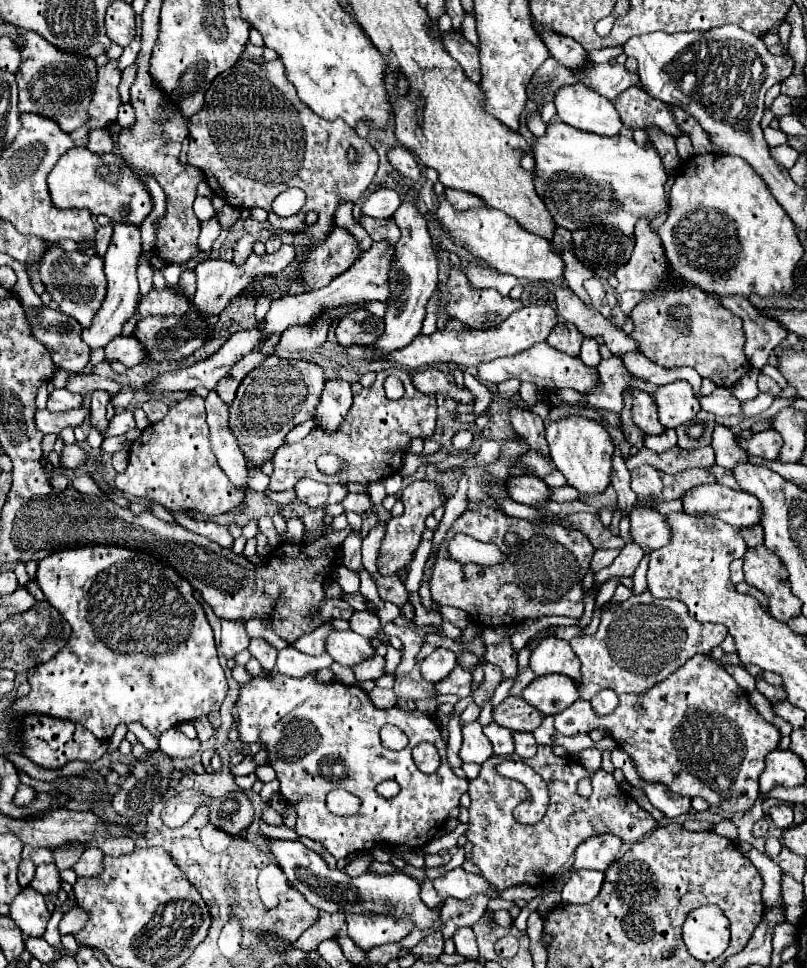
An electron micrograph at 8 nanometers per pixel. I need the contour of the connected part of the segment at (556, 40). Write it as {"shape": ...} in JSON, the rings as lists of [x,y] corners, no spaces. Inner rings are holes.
{"shape":[[[547,32],[543,36],[543,42],[549,48],[549,54],[571,70],[581,70],[581,66],[585,66],[585,62],[589,62],[587,50],[581,44],[577,44],[573,38]]]}

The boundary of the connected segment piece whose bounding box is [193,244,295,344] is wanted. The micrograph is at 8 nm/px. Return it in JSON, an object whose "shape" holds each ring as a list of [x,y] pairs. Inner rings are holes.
{"shape":[[[283,244],[279,248],[279,252],[275,252],[275,254],[265,254],[265,256],[251,254],[243,266],[235,266],[233,262],[225,262],[225,260],[205,260],[205,262],[201,262],[195,268],[195,274],[197,274],[197,292],[193,296],[193,306],[205,318],[205,324],[207,324],[205,344],[213,338],[213,328],[215,328],[215,324],[219,320],[219,314],[229,306],[231,298],[235,298],[241,290],[245,290],[249,286],[249,282],[253,278],[257,278],[259,274],[261,276],[265,276],[265,274],[277,274],[277,272],[281,272],[291,262],[295,262],[295,250],[293,250],[291,244]]]}

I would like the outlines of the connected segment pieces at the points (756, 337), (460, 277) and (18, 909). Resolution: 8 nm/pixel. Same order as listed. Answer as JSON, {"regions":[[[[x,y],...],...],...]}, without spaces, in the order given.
{"regions":[[[[711,294],[711,296],[715,300],[719,300],[721,306],[725,306],[727,310],[741,316],[743,330],[747,336],[745,354],[747,354],[751,366],[761,370],[767,364],[771,350],[787,336],[787,330],[779,322],[773,322],[771,318],[759,314],[757,308],[753,308],[747,298],[741,298],[741,296],[717,298],[717,294]]],[[[450,268],[447,280],[447,314],[463,322],[469,330],[487,330],[499,326],[509,314],[523,308],[521,300],[503,298],[495,290],[477,292],[467,284],[467,277],[454,268]]],[[[27,886],[17,894],[17,898],[13,898],[9,916],[23,930],[23,934],[43,936],[51,912],[45,906],[43,894],[37,894],[33,888]]]]}

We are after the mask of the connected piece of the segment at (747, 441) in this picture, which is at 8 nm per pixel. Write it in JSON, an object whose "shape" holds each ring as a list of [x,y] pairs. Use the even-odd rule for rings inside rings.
{"shape":[[[763,430],[759,434],[753,434],[751,438],[735,438],[735,444],[755,458],[777,460],[783,440],[775,430]]]}

